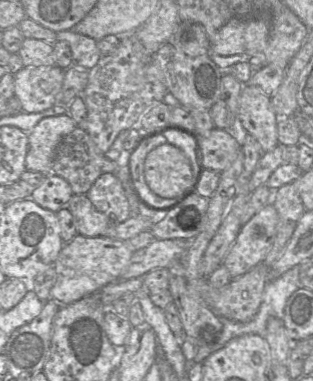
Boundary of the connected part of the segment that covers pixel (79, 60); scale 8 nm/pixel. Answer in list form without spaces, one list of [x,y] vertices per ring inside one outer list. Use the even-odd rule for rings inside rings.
[[[73,30],[56,32],[58,41],[66,41],[72,52],[72,66],[82,66],[88,69],[95,67],[102,59],[102,54],[93,38]]]

